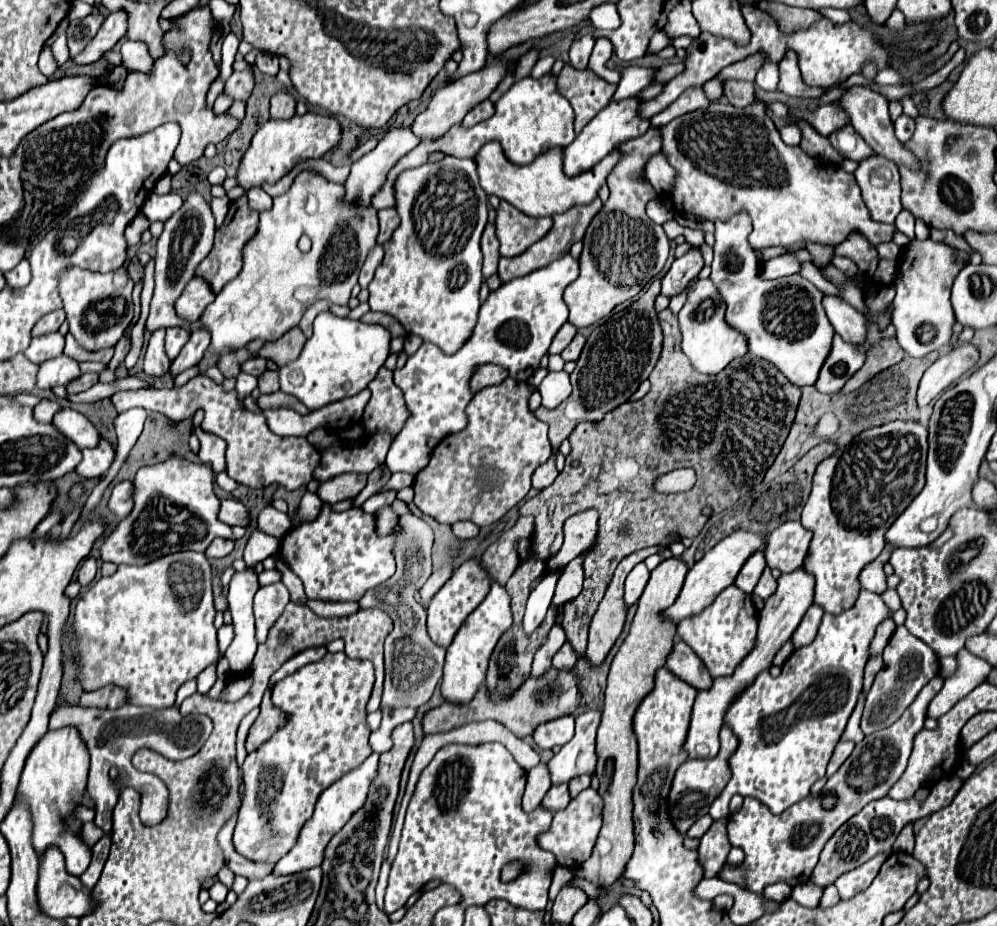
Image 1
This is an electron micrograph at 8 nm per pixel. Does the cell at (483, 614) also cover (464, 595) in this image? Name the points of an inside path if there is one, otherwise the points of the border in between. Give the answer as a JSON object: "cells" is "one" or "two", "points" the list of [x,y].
{"cells":"two","points":[[447,648],[452,642],[454,635],[458,632],[458,629],[462,626],[462,623],[466,620],[466,617],[486,598],[493,582]]}

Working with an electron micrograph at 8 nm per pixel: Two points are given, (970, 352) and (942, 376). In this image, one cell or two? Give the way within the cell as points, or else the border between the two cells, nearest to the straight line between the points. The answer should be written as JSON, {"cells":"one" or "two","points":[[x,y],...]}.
{"cells":"one","points":[[953,364]]}

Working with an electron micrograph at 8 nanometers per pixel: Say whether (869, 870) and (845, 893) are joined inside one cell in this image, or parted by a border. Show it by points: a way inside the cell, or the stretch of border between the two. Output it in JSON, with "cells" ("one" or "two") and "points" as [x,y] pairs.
{"cells":"one","points":[[852,876]]}

